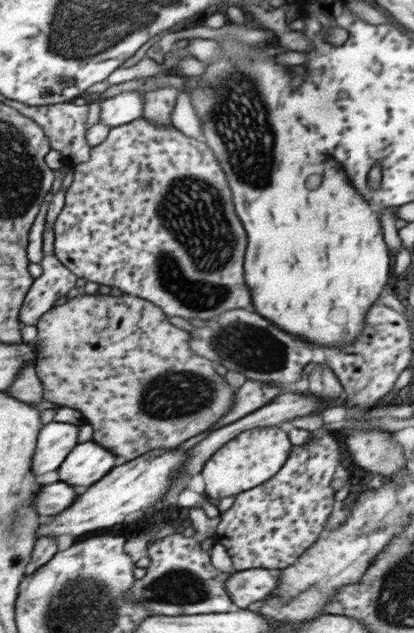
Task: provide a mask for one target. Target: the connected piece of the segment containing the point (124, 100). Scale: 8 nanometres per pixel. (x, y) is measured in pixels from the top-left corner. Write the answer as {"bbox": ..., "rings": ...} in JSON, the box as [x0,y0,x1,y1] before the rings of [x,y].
{"bbox":[99,92,143,128],"rings":[[[121,92],[100,101],[99,120],[109,128],[127,125],[143,112],[141,92]]]}

